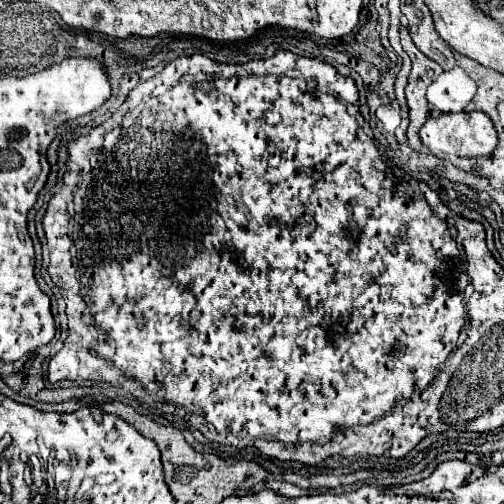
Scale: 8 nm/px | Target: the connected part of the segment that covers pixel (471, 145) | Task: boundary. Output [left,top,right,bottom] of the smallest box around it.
[420,111,498,157]

